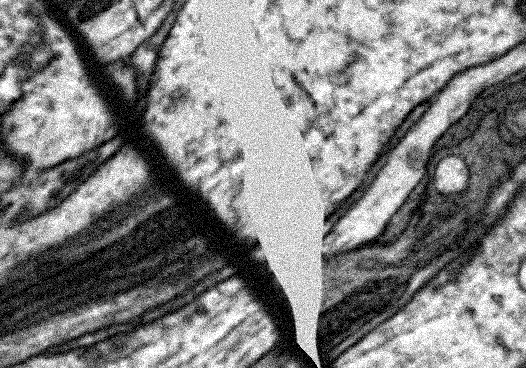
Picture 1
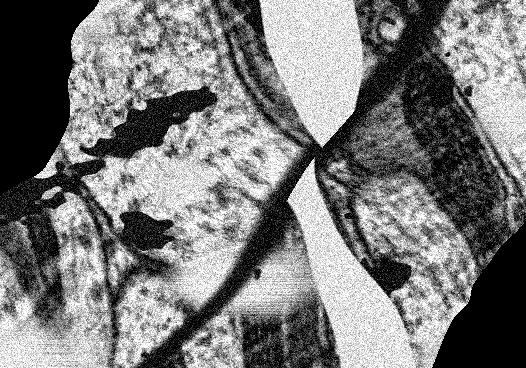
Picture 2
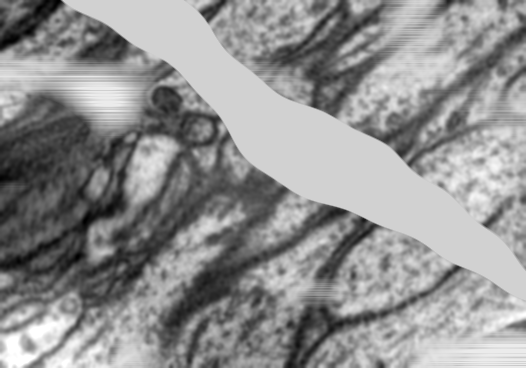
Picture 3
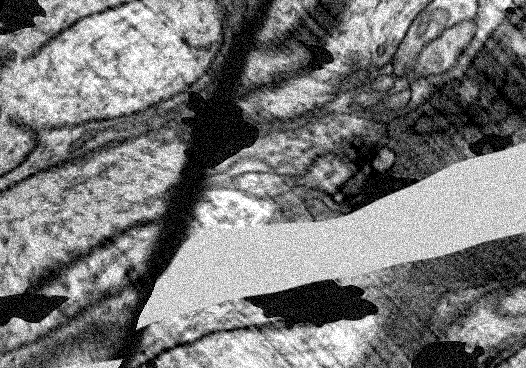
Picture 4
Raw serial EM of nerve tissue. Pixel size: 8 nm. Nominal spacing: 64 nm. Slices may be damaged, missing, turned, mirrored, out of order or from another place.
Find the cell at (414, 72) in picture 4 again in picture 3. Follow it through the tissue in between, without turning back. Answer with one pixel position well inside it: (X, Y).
(22, 312)

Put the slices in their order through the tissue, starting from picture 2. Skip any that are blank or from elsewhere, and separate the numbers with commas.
2, 1, 3, 4

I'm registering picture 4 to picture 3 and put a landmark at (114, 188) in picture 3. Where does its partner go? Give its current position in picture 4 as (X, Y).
(364, 160)

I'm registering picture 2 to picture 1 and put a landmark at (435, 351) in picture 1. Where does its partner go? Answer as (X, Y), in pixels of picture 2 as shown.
(499, 55)

